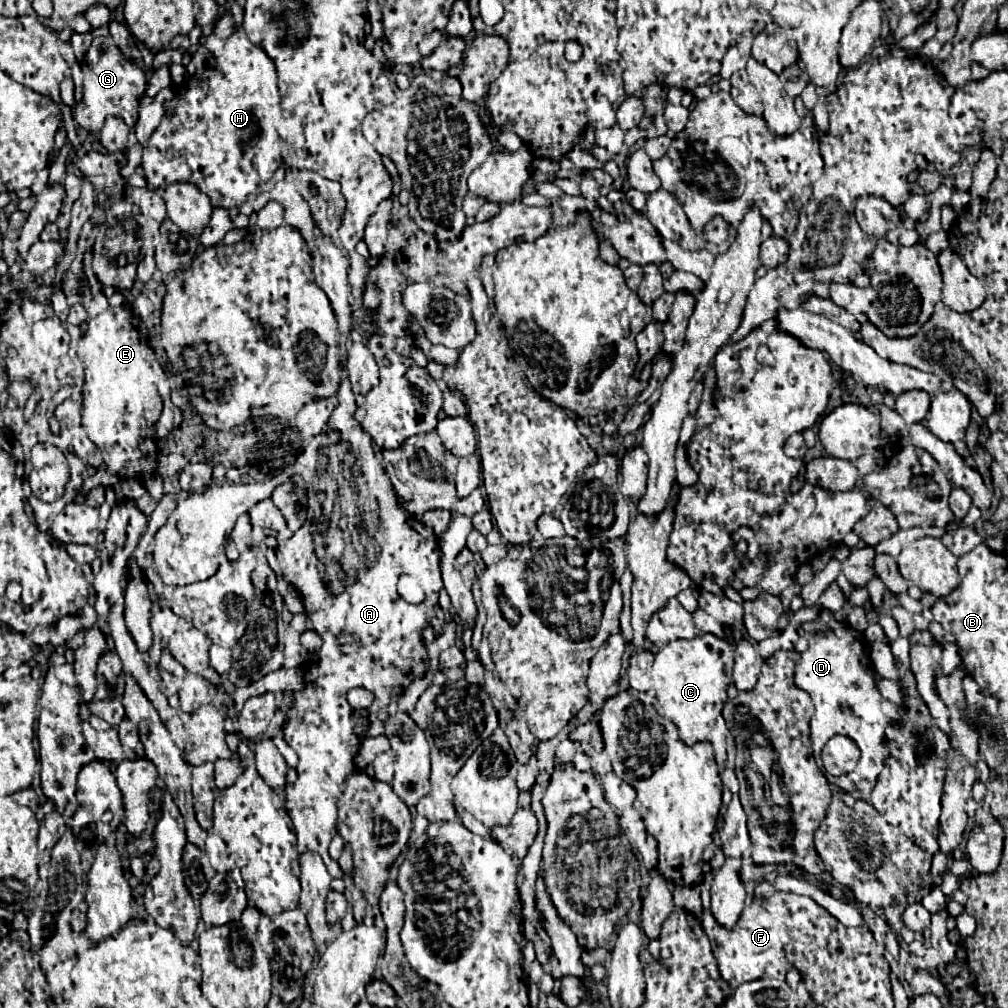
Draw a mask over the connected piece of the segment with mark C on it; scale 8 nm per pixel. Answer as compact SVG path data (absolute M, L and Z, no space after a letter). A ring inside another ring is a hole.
M699 634L693 640L669 642L655 654L649 670L655 700L663 716L677 728L679 740L685 746L703 742L713 728L715 718L722 714L723 702L728 700L728 684L725 683L732 683L729 676L732 668L733 646L711 634Z

